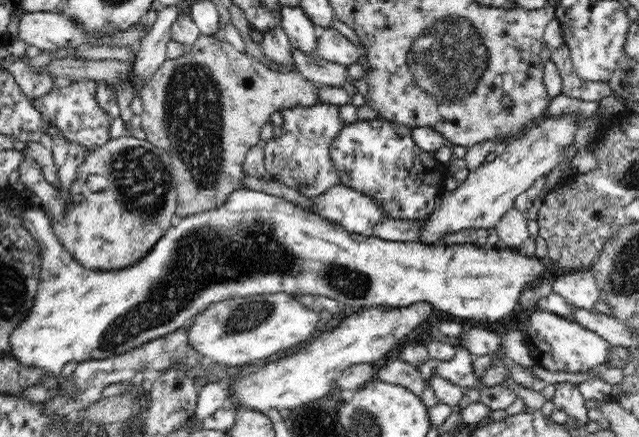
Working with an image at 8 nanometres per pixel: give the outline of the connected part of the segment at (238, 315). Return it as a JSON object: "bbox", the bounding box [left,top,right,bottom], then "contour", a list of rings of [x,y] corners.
{"bbox":[188,294,320,367],"contour":[[[290,294],[253,295],[248,299],[236,298],[212,304],[191,322],[188,340],[192,349],[199,352],[202,357],[211,357],[218,364],[242,367],[259,360],[264,361],[278,352],[288,351],[298,344],[307,343],[317,332],[320,321],[317,307],[304,306]]]}

